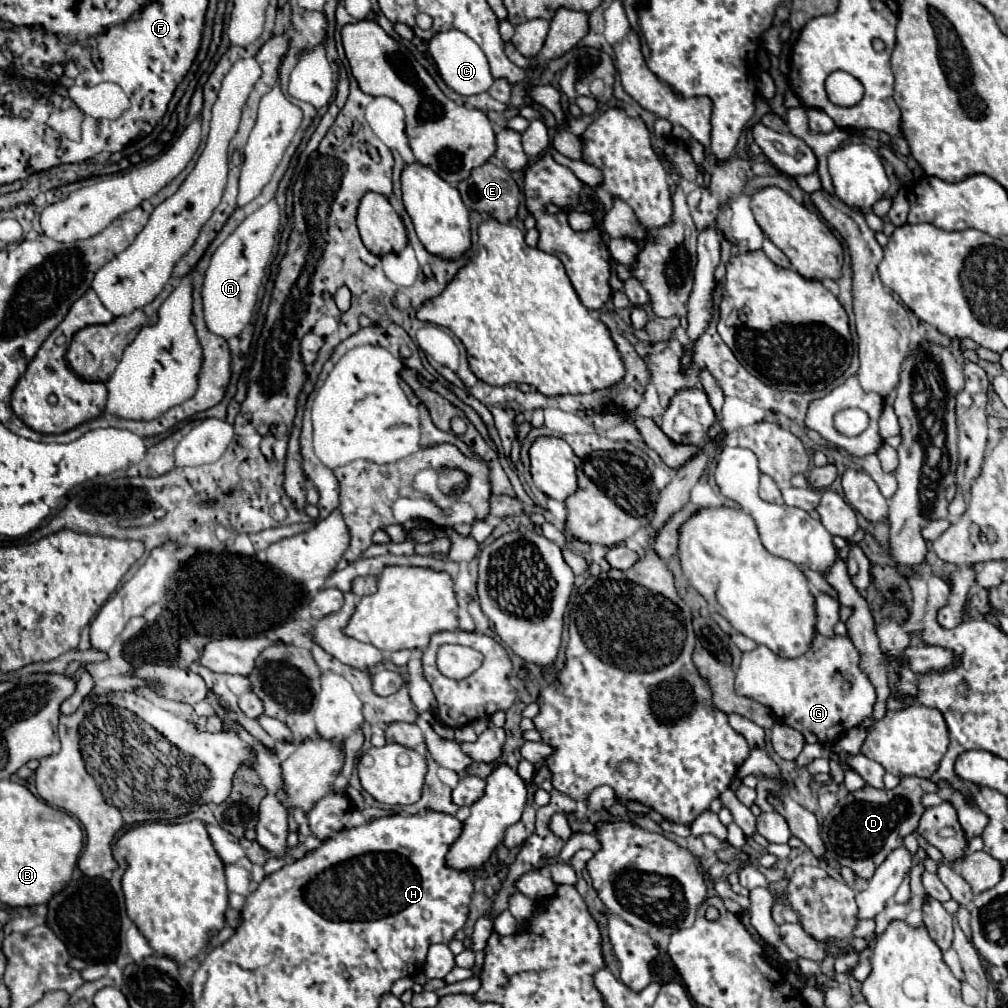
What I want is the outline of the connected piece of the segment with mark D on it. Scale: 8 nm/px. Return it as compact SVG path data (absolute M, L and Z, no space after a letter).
M903 777L893 791L865 785L863 789L849 793L835 805L835 809L825 817L821 825L821 837L825 841L827 853L839 865L853 869L857 877L871 879L885 857L893 849L901 847L903 837L911 835L917 829L919 819L925 813L921 797L933 791L937 791L937 785L929 779Z

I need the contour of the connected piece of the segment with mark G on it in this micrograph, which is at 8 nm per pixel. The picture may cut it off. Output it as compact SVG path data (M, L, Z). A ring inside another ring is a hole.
M817 633L809 651L797 659L783 659L759 645L755 651L743 653L741 667L735 679L735 691L741 697L763 703L773 715L801 731L807 743L835 743L843 733L867 719L875 705L875 689L867 675L859 669L859 651L849 637L823 637ZM841 673L851 681L849 691L833 685L833 675Z

